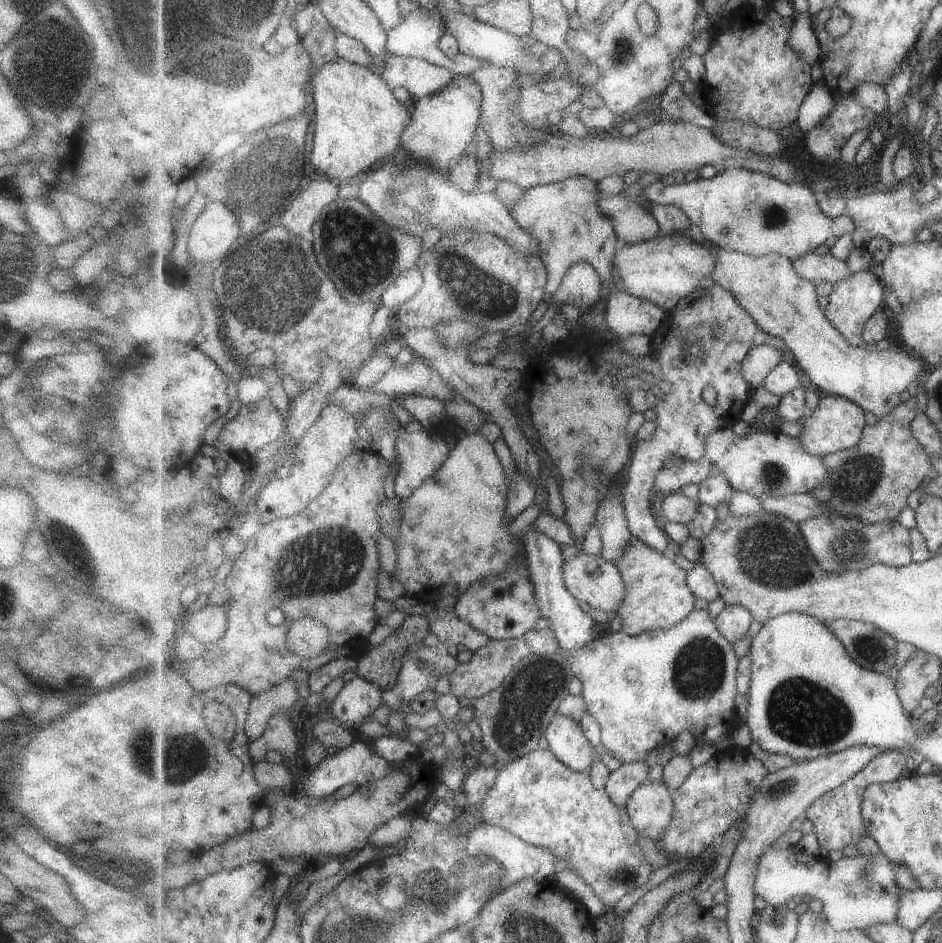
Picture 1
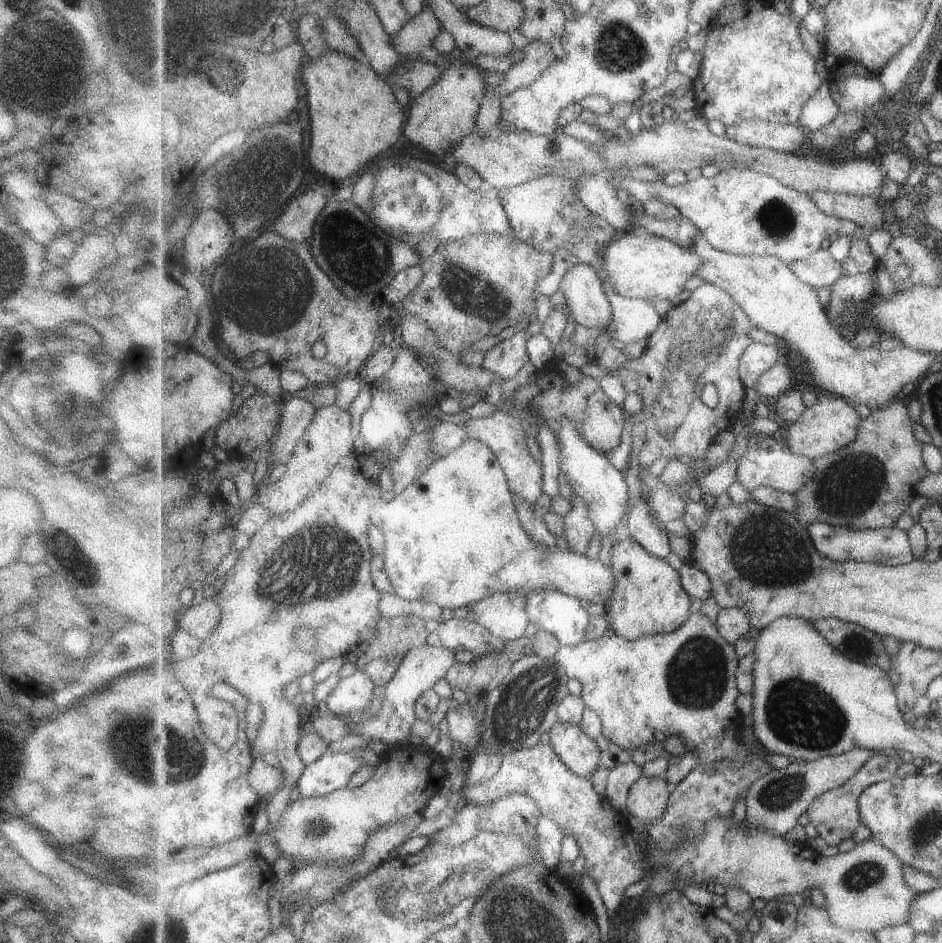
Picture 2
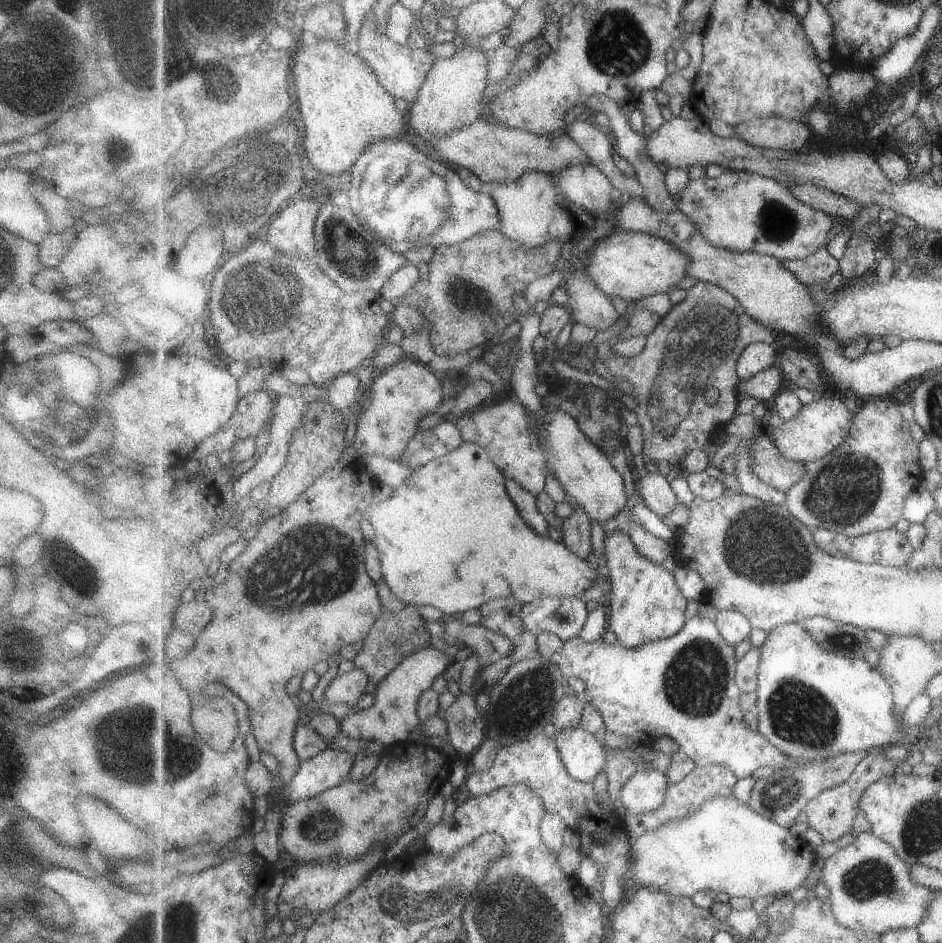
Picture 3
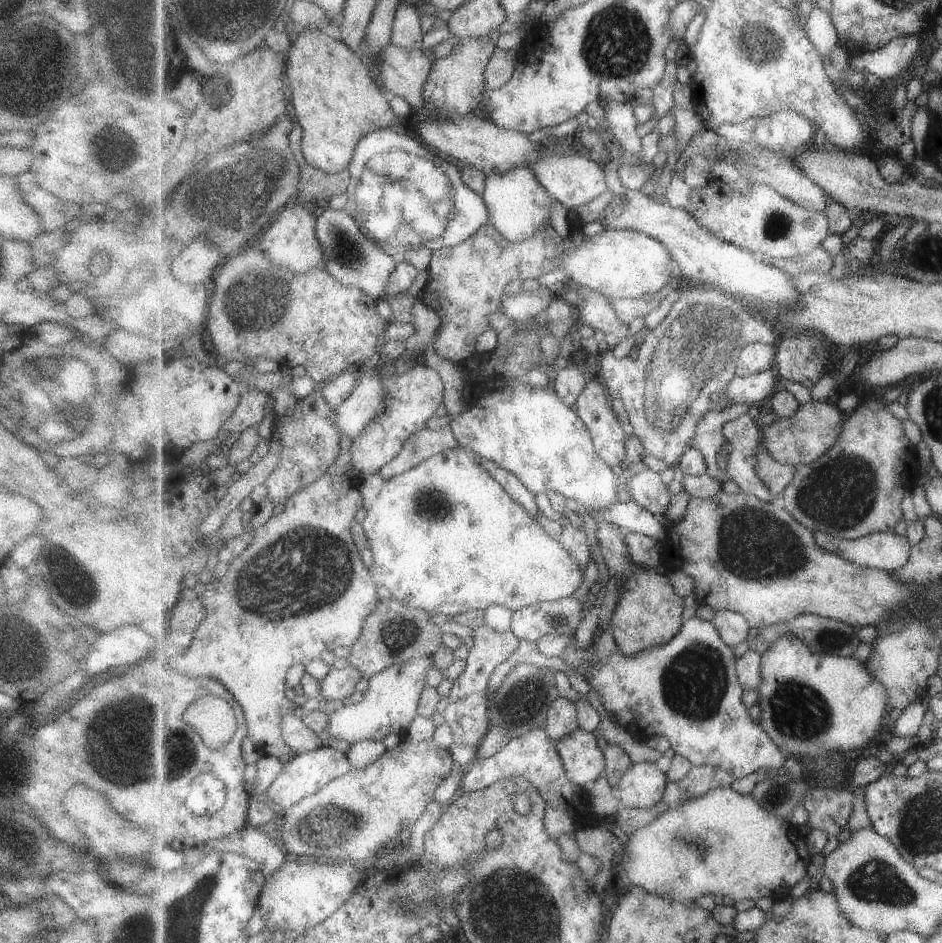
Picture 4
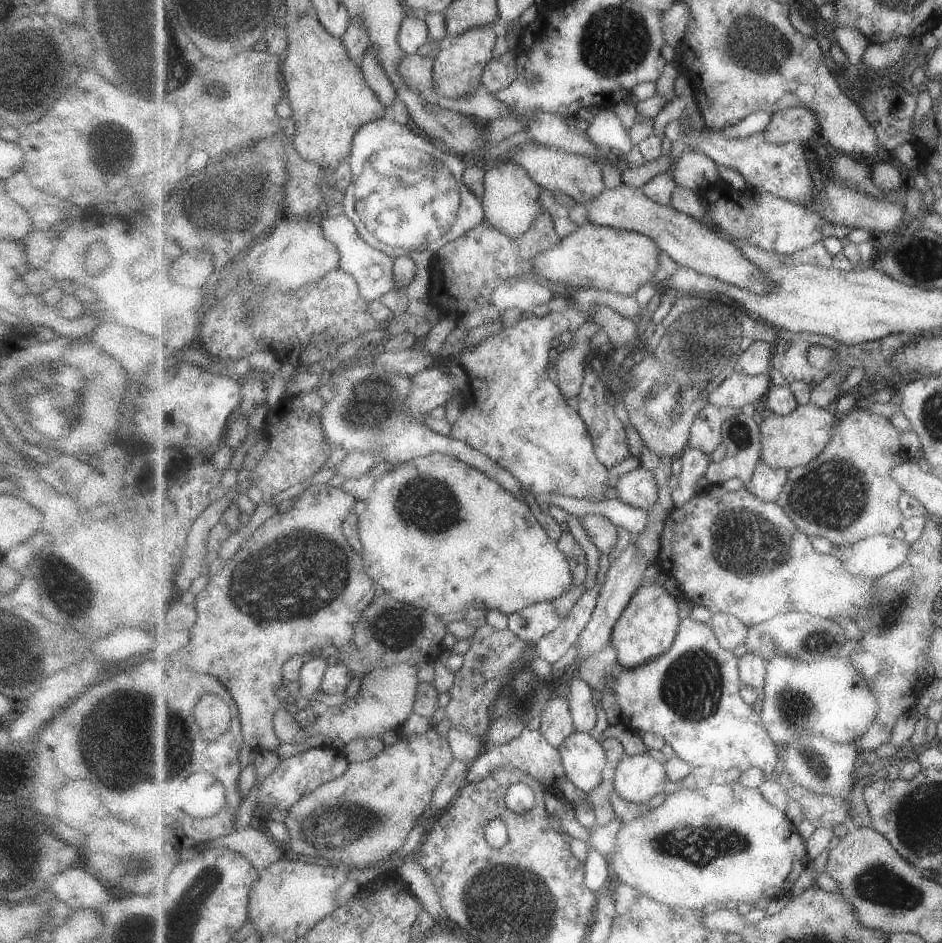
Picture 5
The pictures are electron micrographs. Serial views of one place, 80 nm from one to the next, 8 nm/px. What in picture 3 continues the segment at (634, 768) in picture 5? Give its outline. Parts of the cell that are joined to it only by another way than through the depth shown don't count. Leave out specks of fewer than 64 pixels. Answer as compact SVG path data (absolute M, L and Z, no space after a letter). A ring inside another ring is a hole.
M641 768L623 786L621 798L632 814L653 812L665 803L670 786L665 773Z

